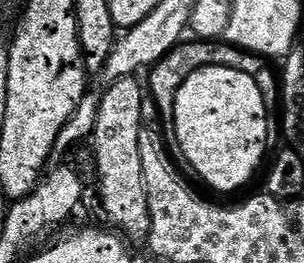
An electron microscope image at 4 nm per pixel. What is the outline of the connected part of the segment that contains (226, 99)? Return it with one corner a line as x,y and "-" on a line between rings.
203,67
190,73
182,89
178,89
171,126
176,127
176,143
185,161
200,174
206,186
216,191
240,191
255,177
264,159
264,150
268,147
268,115
270,109
253,72
229,67

